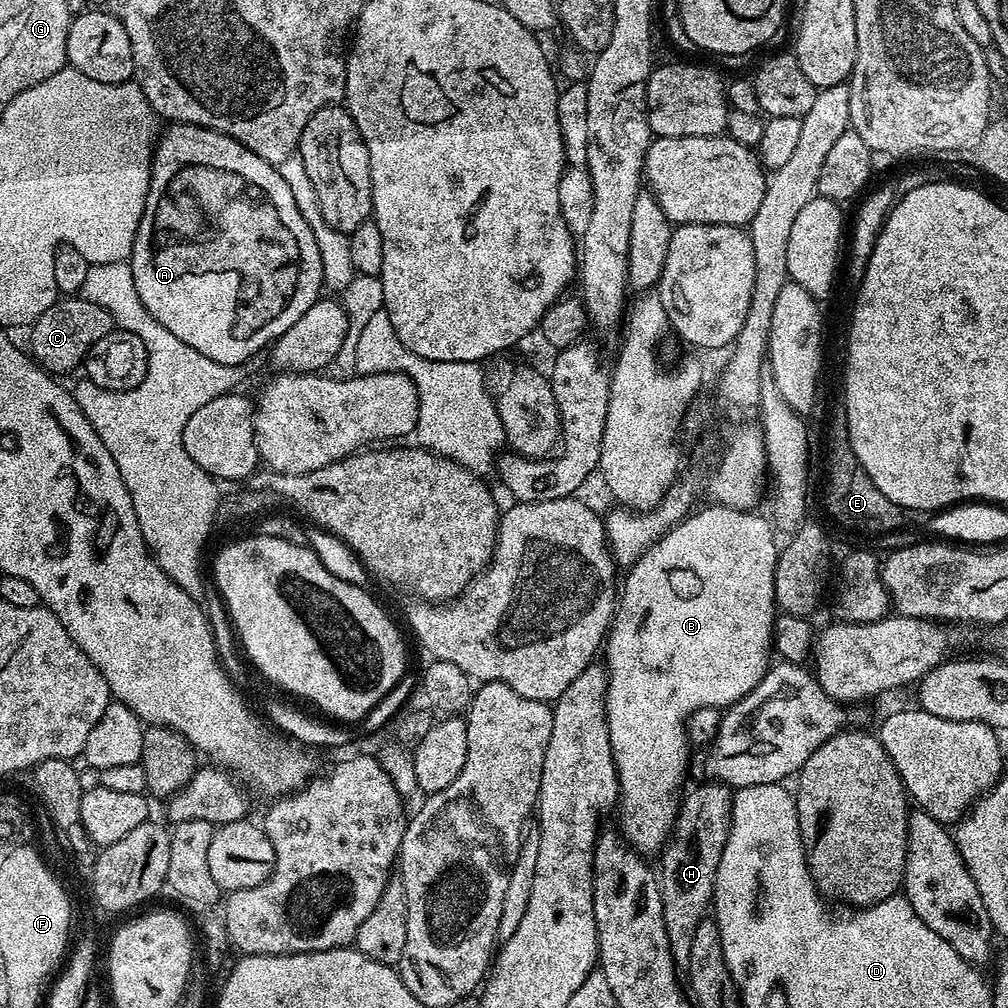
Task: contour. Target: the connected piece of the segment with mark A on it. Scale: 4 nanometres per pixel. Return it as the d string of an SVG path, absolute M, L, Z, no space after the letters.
M177 123L169 128L172 129L165 136L163 133L157 139L152 154L152 173L146 194L146 206L130 257L134 286L138 286L138 298L142 298L146 310L150 310L150 314L154 314L154 318L158 318L158 322L162 322L162 326L170 330L170 334L182 338L186 346L194 346L198 354L206 354L206 358L214 358L214 362L219 364L244 364L255 352L260 352L263 348L265 351L273 340L286 334L286 330L290 330L290 326L294 326L294 322L298 322L298 318L302 318L302 314L306 314L306 310L310 310L310 306L314 306L321 299L324 282L322 254L277 165L266 162L266 158L258 158L254 150L242 146L242 142L218 130L210 130L197 124Z

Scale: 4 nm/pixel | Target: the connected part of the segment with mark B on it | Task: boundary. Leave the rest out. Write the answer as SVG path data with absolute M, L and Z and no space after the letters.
M715 502L707 505L709 508L697 507L695 511L684 517L679 524L675 524L673 528L668 529L664 533L664 537L661 538L657 544L650 546L650 550L646 550L646 554L642 554L642 558L636 560L635 564L631 565L627 569L628 577L623 577L622 591L618 596L618 607L616 609L616 615L612 621L612 627L606 637L606 643L602 648L602 660L608 669L608 689L606 690L606 714L608 715L608 729L610 730L610 746L612 747L612 753L616 759L616 773L620 779L620 791L622 793L622 808L624 804L624 813L620 816L619 827L622 829L622 835L624 840L628 842L640 854L647 854L646 852L653 852L653 854L659 853L661 849L667 845L673 829L676 827L676 814L678 811L678 805L682 799L682 792L679 792L679 788L684 784L684 771L688 768L688 748L690 749L690 741L688 739L688 726L687 720L690 718L690 714L694 714L694 710L699 708L718 708L721 710L727 709L729 706L738 703L746 694L750 694L750 690L754 690L754 686L758 686L758 682L762 682L762 678L766 675L770 667L770 659L773 655L774 649L772 646L772 630L776 627L776 617L778 615L778 607L775 598L775 568L778 555L778 545L776 546L776 538L778 538L778 532L776 528L770 523L767 515L759 516L759 511L745 510L743 508L731 508L725 504L718 504Z

